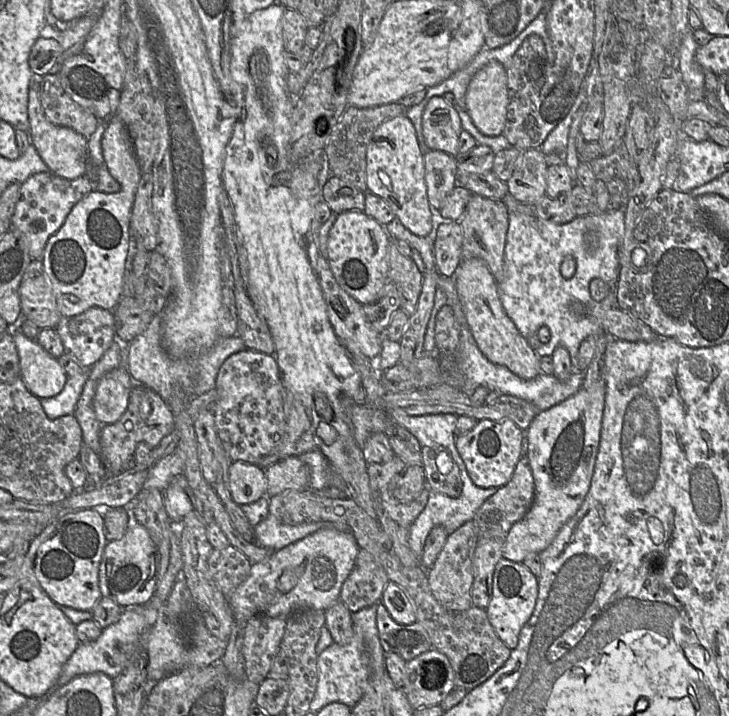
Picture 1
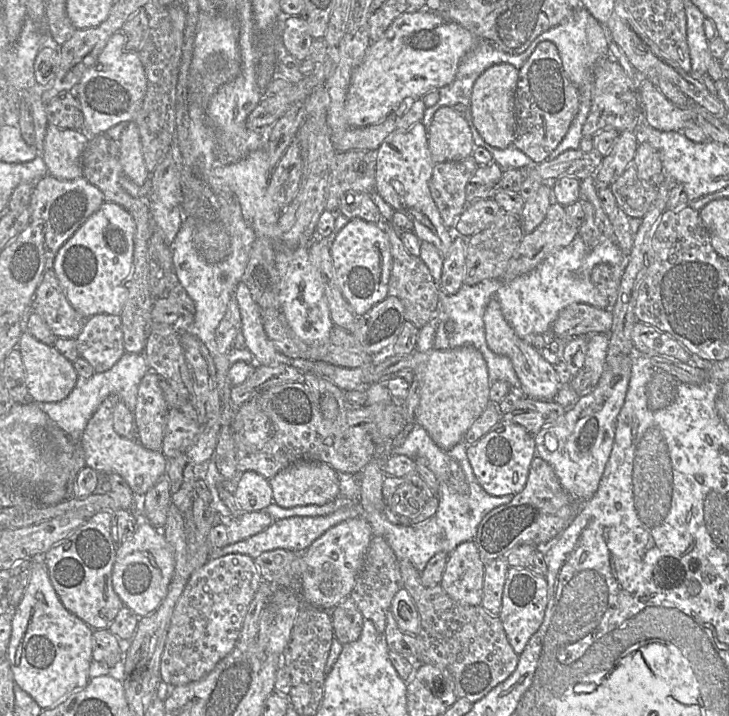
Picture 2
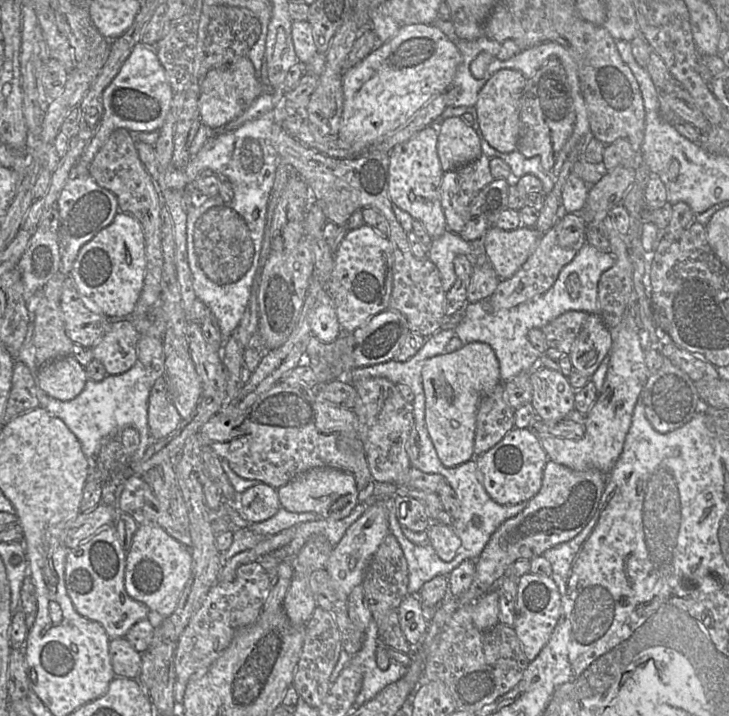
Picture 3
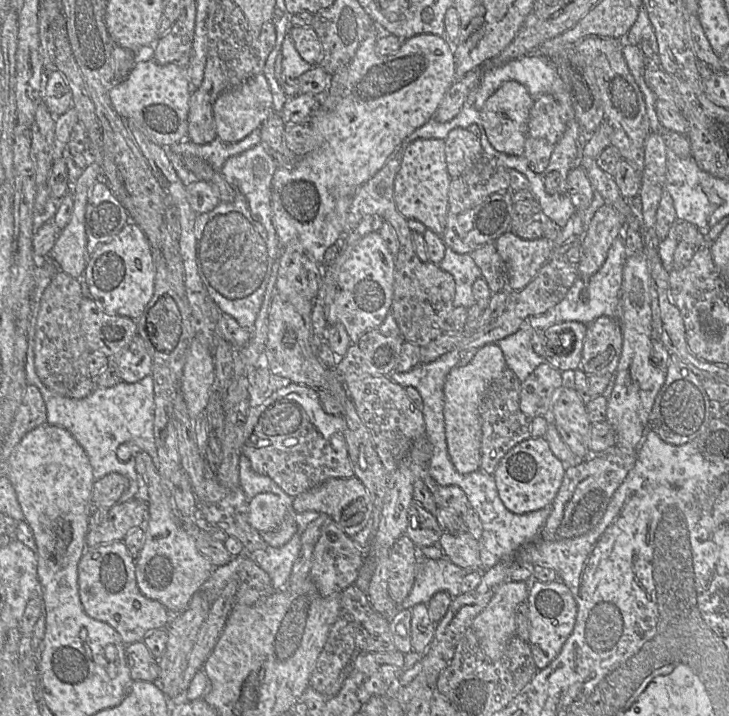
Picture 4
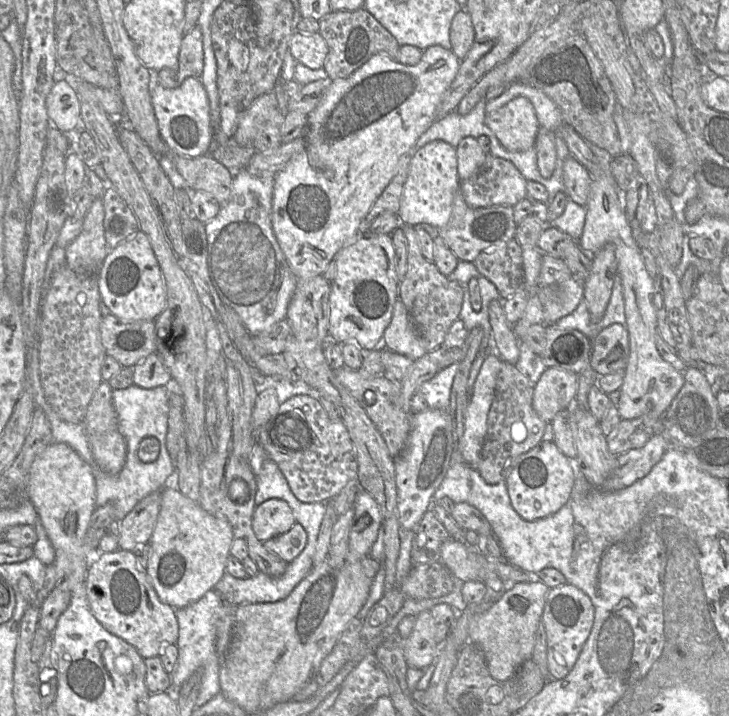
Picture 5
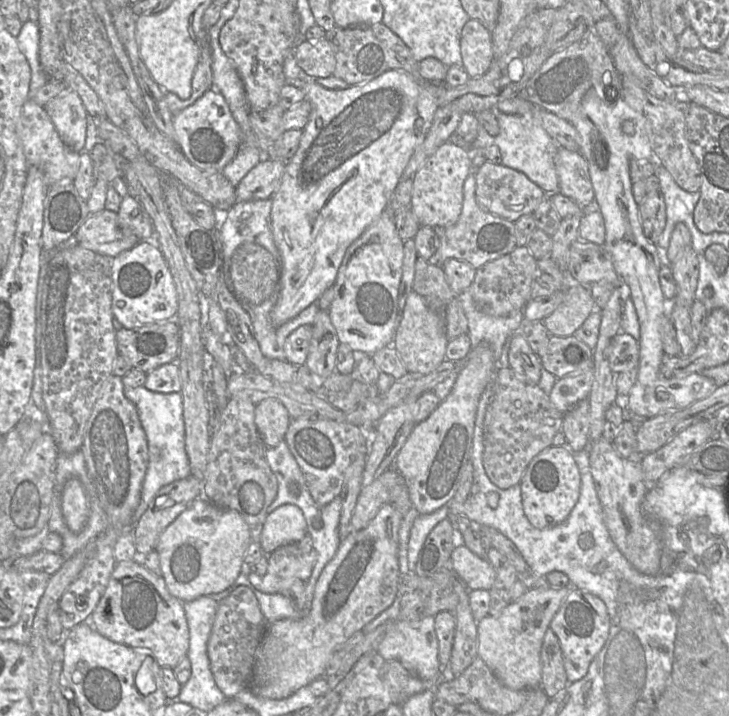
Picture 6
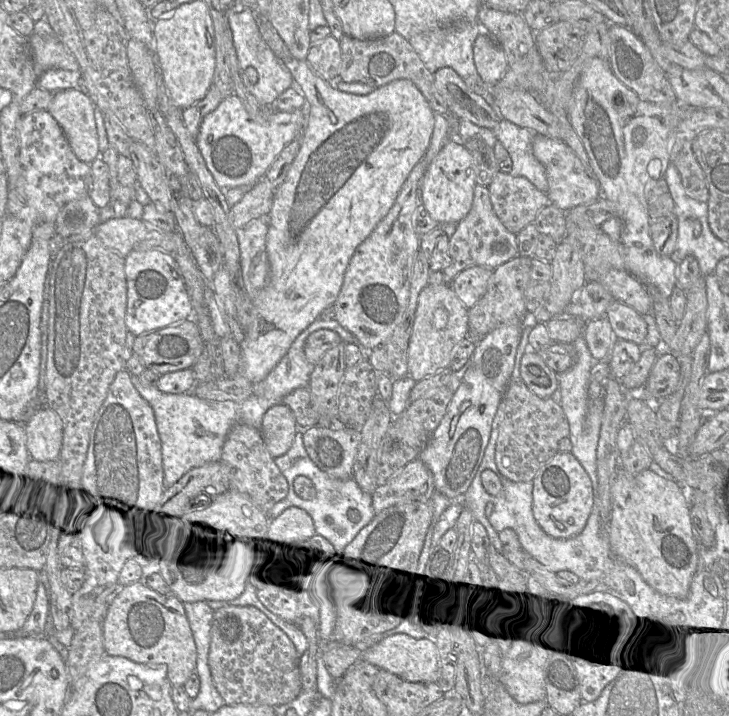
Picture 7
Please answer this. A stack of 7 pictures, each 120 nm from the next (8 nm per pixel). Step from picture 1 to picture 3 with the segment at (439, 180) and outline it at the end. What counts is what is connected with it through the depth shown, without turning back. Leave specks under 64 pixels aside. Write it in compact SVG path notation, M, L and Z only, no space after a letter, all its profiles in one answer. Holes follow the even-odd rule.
M481 154L479 158L465 166L444 172L441 183L441 205L447 230L459 233L463 229L470 203L495 179L491 174L489 163L490 158Z

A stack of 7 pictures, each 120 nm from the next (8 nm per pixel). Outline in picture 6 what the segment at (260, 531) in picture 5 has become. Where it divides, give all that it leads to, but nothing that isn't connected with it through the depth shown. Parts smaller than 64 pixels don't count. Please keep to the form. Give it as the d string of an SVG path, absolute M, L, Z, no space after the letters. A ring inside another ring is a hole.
M284 504L269 512L263 524L259 543L265 555L281 546L301 540L307 534L302 511L293 504Z

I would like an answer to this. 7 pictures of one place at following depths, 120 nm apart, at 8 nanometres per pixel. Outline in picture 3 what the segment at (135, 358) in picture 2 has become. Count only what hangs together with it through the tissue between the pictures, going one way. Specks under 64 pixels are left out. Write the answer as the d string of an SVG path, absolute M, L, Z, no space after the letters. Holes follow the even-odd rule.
M137 361L123 374L107 375L100 382L88 380L83 391L73 400L61 401L52 398L38 386L37 397L40 406L61 419L77 437L88 459L92 460L96 457L104 439L118 436L122 428L131 426L137 430L142 440L141 448L130 459L138 460L154 441L148 426L148 399L152 384L145 367Z

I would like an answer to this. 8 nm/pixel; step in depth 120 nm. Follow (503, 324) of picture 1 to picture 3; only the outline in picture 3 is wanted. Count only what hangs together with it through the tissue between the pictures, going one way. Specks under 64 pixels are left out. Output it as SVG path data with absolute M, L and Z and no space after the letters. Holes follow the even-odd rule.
M539 362L528 372L532 384L531 405L537 418L558 421L575 409L575 390L560 371L543 367Z

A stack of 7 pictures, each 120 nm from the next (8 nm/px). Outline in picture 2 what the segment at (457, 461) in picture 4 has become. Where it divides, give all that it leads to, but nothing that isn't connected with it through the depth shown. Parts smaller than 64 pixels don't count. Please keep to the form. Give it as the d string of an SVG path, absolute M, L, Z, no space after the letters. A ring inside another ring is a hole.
M470 345L443 351L432 349L423 353L415 350L407 355L395 355L387 352L382 356L374 356L373 364L369 365L368 369L366 380L369 383L385 383L386 385L386 381L392 378L392 374L406 369L411 370L418 377L421 386L421 398L416 422L427 431L433 442L444 451L450 451L455 445L464 441L467 430L490 403L489 392L492 383L489 380L487 363L482 353Z

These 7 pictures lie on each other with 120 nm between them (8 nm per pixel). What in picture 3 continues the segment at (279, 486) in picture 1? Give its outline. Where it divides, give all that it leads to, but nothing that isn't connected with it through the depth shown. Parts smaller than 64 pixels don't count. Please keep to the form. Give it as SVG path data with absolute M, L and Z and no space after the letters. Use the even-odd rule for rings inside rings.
M326 467L310 469L277 489L284 509L294 513L312 512L332 520L341 520L350 515L359 503L359 491L353 474Z

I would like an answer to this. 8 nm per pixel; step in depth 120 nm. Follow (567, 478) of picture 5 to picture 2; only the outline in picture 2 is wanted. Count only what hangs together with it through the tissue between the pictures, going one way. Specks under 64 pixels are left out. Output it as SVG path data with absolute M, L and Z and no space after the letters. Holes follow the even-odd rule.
M502 420L476 443L467 445L466 452L475 477L486 493L496 497L514 496L526 485L536 445L534 435L522 426Z

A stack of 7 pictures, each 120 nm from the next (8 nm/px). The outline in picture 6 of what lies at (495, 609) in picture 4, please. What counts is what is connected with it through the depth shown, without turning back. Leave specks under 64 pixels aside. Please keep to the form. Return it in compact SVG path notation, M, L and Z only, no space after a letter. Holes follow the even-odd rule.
M576 588L528 589L499 614L477 621L478 657L495 677L512 690L541 686L540 651L545 633L563 600Z

